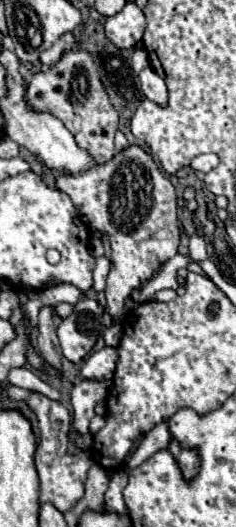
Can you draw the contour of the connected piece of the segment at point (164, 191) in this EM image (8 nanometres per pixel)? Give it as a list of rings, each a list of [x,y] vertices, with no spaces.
[[[137,145],[119,151],[111,161],[95,167],[95,171],[57,177],[57,187],[71,197],[83,221],[103,233],[105,256],[111,261],[105,287],[107,311],[113,319],[123,321],[131,293],[151,279],[179,249],[181,231],[175,187],[153,163],[151,155]]]

